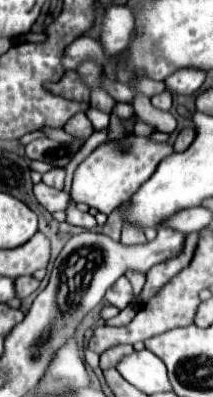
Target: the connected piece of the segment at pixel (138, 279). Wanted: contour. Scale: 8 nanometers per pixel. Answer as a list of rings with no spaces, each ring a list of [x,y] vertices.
[[[127,271],[125,275],[127,275],[127,279],[129,279],[131,285],[133,285],[133,301],[131,305],[135,305],[138,303],[139,289],[141,289],[143,283],[145,283],[145,273],[141,273],[141,271]]]

